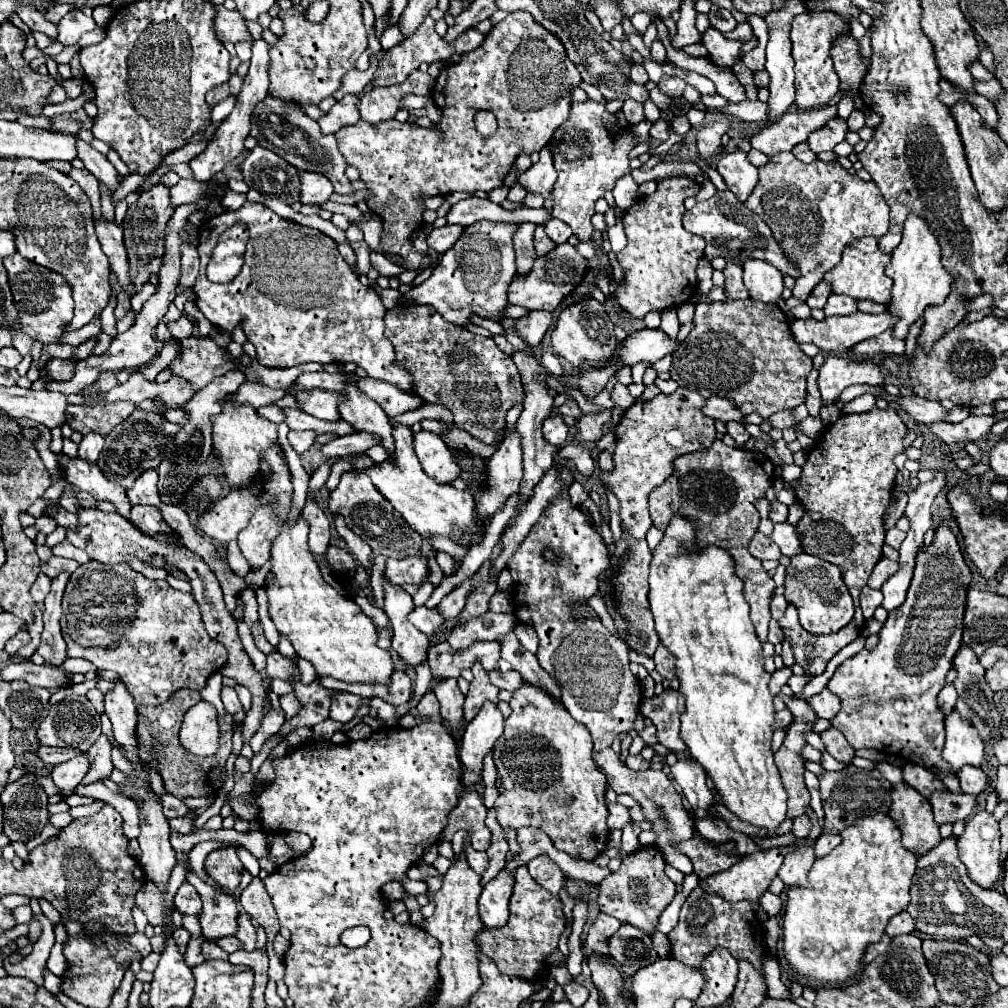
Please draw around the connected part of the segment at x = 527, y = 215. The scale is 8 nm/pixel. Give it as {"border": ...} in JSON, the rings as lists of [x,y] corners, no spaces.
{"border":[[[471,197],[465,201],[459,201],[457,205],[453,205],[453,209],[447,215],[447,221],[459,223],[459,225],[473,225],[475,221],[487,219],[487,221],[499,221],[499,223],[543,223],[549,217],[547,209],[515,209],[515,211],[505,211],[501,205],[487,201],[487,199],[479,199],[479,197]]]}

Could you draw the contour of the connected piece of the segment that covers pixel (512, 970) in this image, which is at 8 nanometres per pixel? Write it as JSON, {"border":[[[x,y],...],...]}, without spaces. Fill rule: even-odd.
{"border":[[[517,867],[515,887],[511,895],[511,917],[501,929],[483,929],[477,933],[475,943],[485,955],[489,955],[501,973],[515,975],[527,981],[541,981],[539,973],[547,973],[545,955],[557,949],[557,941],[565,929],[563,905],[547,889],[539,887],[527,871],[527,867]]]}

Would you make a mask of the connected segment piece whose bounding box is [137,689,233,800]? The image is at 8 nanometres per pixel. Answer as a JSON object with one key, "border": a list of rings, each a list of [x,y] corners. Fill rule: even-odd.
{"border":[[[183,689],[183,691],[177,691],[173,695],[171,703],[163,703],[163,707],[137,707],[137,711],[139,711],[139,739],[143,739],[143,743],[147,743],[147,751],[143,751],[143,755],[147,755],[147,759],[157,757],[159,773],[163,777],[165,789],[171,791],[172,795],[181,800],[187,797],[207,797],[207,799],[215,797],[219,793],[219,789],[221,789],[225,761],[231,755],[233,715],[229,715],[229,713],[219,715],[221,737],[219,737],[217,755],[197,757],[197,755],[191,755],[191,753],[187,753],[183,749],[183,745],[179,741],[179,729],[181,729],[181,723],[183,723],[183,715],[197,701],[201,701],[201,695],[197,691]]]}

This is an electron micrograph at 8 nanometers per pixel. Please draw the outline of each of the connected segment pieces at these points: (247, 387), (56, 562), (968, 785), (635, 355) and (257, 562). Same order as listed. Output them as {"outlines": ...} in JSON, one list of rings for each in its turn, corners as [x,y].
{"outlines":[[[[245,381],[243,387],[239,387],[237,395],[239,395],[239,403],[251,403],[253,407],[261,407],[261,405],[273,405],[275,401],[283,399],[287,395],[287,389],[273,391],[259,381],[257,383]]],[[[51,557],[47,563],[41,563],[41,571],[47,575],[47,577],[55,577],[59,575],[61,571],[69,571],[73,573],[75,569],[79,567],[79,563],[75,563],[73,559],[63,559],[63,557]]],[[[961,767],[957,773],[963,791],[973,791],[973,793],[983,793],[987,787],[987,777],[981,771],[981,767]]],[[[641,329],[631,333],[623,347],[617,347],[617,355],[611,361],[615,365],[621,361],[625,367],[633,367],[635,363],[647,361],[655,365],[659,359],[663,359],[667,353],[673,353],[677,349],[677,341],[665,335],[661,329]]],[[[255,511],[249,525],[239,533],[237,545],[249,561],[251,571],[261,569],[267,563],[271,535],[275,535],[275,531],[271,531],[271,515],[267,515],[267,511]]]]}

